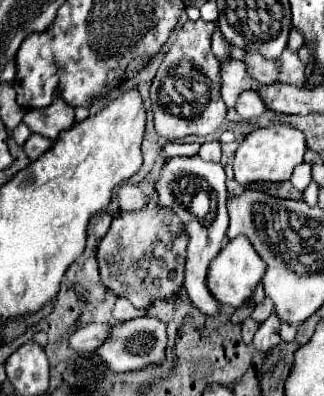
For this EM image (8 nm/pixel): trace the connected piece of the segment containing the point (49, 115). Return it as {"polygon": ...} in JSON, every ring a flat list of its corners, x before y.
{"polygon":[[57,94,49,106,39,110,27,110,23,122,31,132,55,140,63,130,69,130,75,124,75,116,73,108,67,106,63,98]]}

